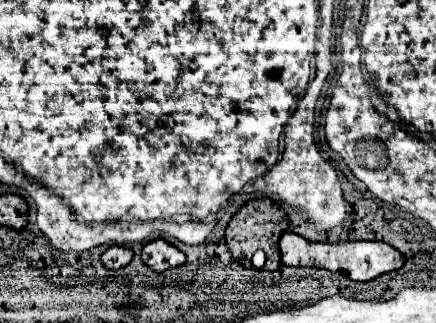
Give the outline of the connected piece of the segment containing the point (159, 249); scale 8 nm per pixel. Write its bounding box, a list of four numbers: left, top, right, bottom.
[142,240,186,272]

